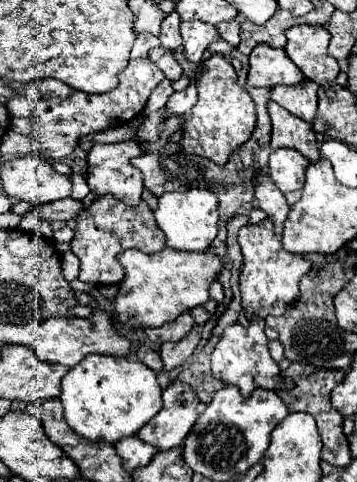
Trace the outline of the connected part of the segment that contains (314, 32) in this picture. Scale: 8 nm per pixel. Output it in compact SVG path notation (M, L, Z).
M292 26L286 30L286 54L302 70L302 74L320 84L330 86L340 74L340 66L326 52L330 34L324 26Z

